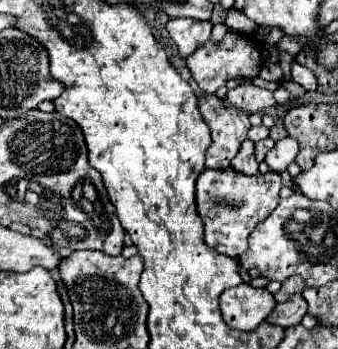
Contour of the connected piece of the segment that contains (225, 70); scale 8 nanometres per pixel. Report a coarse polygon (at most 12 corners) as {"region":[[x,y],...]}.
{"region":[[228,29],[186,57],[204,93],[257,77],[262,44]]}

